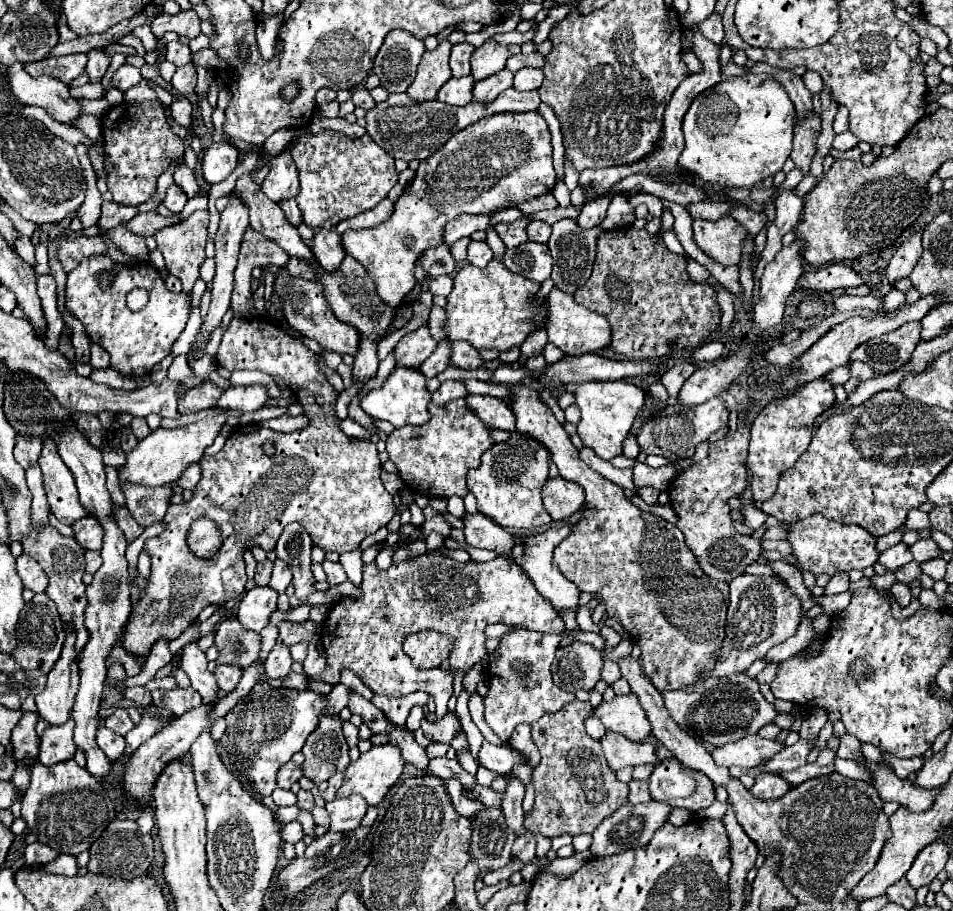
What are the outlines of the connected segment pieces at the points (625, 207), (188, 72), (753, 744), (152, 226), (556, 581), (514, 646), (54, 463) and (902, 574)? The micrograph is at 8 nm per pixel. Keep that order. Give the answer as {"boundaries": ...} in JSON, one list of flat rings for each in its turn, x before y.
{"boundaries":[[[619,192,613,196,613,202,609,204,607,216,601,222,603,230,611,230,613,226,627,226,635,220,635,208,629,204,629,194]],[[187,64,187,66,183,66,183,68,177,68,171,84,173,84,173,88,175,88,179,94,183,94,183,96,193,94,195,84,197,84,195,66,193,66,193,64]],[[747,736,743,740,731,742,727,746,715,748,711,752,715,764,731,768,731,766,741,766,741,768,753,768,761,760,773,758,777,752,781,752,785,746,775,742,775,740,765,740,759,736]],[[141,212,133,220,127,222,127,228,131,228,131,232,141,234,141,236,147,238,147,236,155,236,157,230,167,228,167,226,173,226,177,222,181,222,177,216,165,218,165,216,157,214,157,212]],[[557,524,557,526,549,526,547,532,543,532,543,534,527,536,527,538,523,540,523,556,521,556,521,568,523,568,523,572,527,572,527,576,533,580,537,592,539,592,543,598,547,598,547,600,549,600,555,608,559,608,559,610,563,610,563,608,577,610,577,608,579,608,579,604,577,604,577,602,579,602,579,590,575,588,575,584,571,584,571,580,567,580,567,578,559,572,559,568,557,568,557,564,555,564,555,560,553,560,553,550,555,550,555,546,557,546,561,540,565,540,569,534,571,534,571,526,569,526,569,524]],[[513,628,513,634,501,640,497,648,499,658,489,664,489,694,483,700,485,718,495,718,496,733,504,742,509,740,511,732,519,722,535,722,547,712,561,710,567,702,575,700,573,694,561,690,551,680,551,662,559,648,563,634,541,634,527,632,525,628]],[[51,438,43,442,43,450,39,454,39,464,43,470,43,486,47,492,49,508,59,522,73,526,77,520,81,520,85,516,93,516,91,512,87,512,81,506,79,492,73,482,71,470,65,466,61,456,57,454,55,442]],[[909,562,907,566,903,566,901,570,897,570,895,572,895,576,897,576,897,580,899,582,903,582,903,584,911,584,913,580,919,580,921,578,921,566,917,564,917,562]]]}

